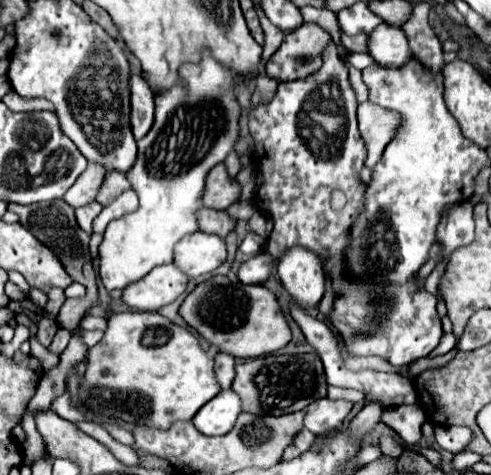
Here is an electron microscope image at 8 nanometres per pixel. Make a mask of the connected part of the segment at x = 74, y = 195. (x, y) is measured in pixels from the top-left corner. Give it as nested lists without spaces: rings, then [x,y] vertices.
[[[89,163],[87,169],[77,177],[77,181],[69,187],[69,191],[65,193],[65,201],[71,205],[71,207],[81,207],[81,205],[87,205],[91,203],[95,197],[97,197],[97,191],[99,187],[103,185],[107,177],[107,169],[99,163]]]

